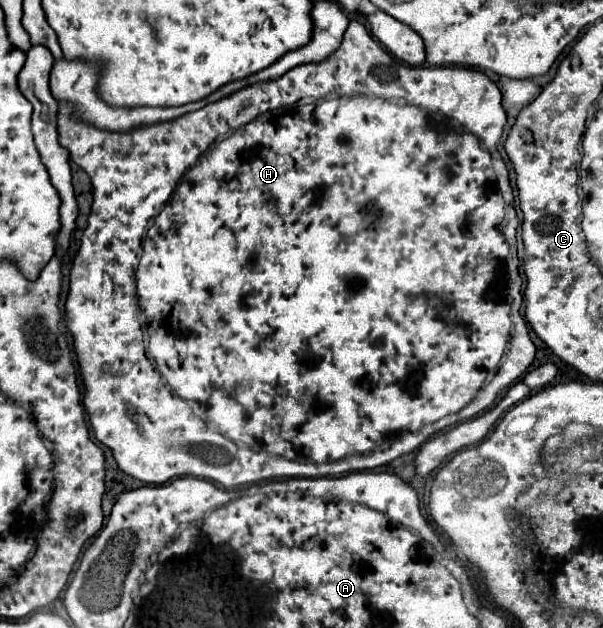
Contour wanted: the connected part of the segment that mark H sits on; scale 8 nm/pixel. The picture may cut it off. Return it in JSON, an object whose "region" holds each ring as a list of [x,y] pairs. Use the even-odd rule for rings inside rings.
{"region":[[[352,20],[352,22],[350,22],[350,26],[348,26],[348,30],[346,30],[346,34],[344,34],[344,40],[342,40],[342,44],[340,44],[340,48],[338,48],[338,50],[336,50],[336,52],[334,52],[334,54],[332,54],[332,56],[328,56],[328,58],[326,58],[326,60],[324,60],[324,62],[318,62],[318,64],[302,64],[302,66],[296,66],[296,68],[292,68],[292,70],[290,70],[290,72],[286,72],[286,74],[284,74],[284,76],[280,76],[280,78],[278,78],[278,80],[272,80],[272,82],[262,82],[262,84],[258,84],[258,86],[250,86],[250,88],[246,88],[246,90],[240,90],[240,92],[236,92],[236,94],[230,94],[230,96],[228,96],[228,98],[224,98],[224,100],[218,100],[218,102],[214,102],[214,104],[208,104],[208,106],[204,106],[204,108],[200,108],[200,110],[196,110],[196,112],[190,112],[190,114],[186,114],[186,116],[180,116],[180,118],[176,118],[176,120],[172,120],[172,122],[168,122],[168,124],[154,124],[154,126],[144,126],[144,128],[138,128],[138,130],[132,130],[132,132],[126,132],[126,134],[116,134],[116,132],[102,132],[102,130],[98,130],[98,128],[94,128],[94,126],[88,126],[88,124],[84,124],[84,122],[80,122],[80,120],[76,120],[76,118],[72,118],[72,108],[70,108],[70,106],[60,106],[60,112],[58,112],[58,132],[60,132],[60,144],[62,144],[62,146],[66,146],[66,148],[68,148],[68,150],[70,150],[70,158],[74,158],[74,162],[76,162],[76,164],[78,164],[78,166],[80,166],[80,168],[82,168],[82,170],[84,170],[84,172],[86,172],[86,174],[88,174],[88,176],[90,176],[90,180],[92,180],[92,186],[94,186],[94,202],[92,202],[92,212],[90,212],[90,218],[88,218],[88,228],[86,228],[86,230],[84,230],[84,236],[82,236],[82,244],[80,244],[80,250],[78,250],[78,254],[76,254],[76,258],[74,258],[74,262],[72,262],[72,270],[70,270],[70,290],[68,290],[68,298],[66,298],[66,302],[64,302],[64,320],[66,320],[66,328],[68,328],[68,332],[70,332],[70,334],[72,334],[72,338],[74,338],[74,350],[76,350],[76,356],[78,356],[78,366],[80,366],[80,374],[82,374],[82,382],[84,382],[84,408],[86,408],[86,412],[88,412],[88,418],[90,418],[90,424],[92,424],[92,428],[94,428],[94,436],[96,436],[96,440],[98,440],[98,442],[102,442],[102,444],[104,444],[104,446],[106,446],[106,448],[110,448],[110,450],[112,450],[112,456],[114,456],[114,460],[116,460],[116,462],[118,462],[118,466],[120,466],[120,470],[122,470],[122,472],[126,472],[126,474],[130,474],[130,476],[132,476],[132,478],[136,478],[136,480],[142,480],[142,482],[146,482],[146,484],[164,484],[164,482],[168,482],[168,480],[170,480],[170,478],[178,478],[178,476],[196,476],[196,478],[204,478],[204,480],[212,480],[212,482],[216,482],[216,484],[220,484],[220,486],[224,486],[224,488],[236,488],[236,487],[238,487],[238,486],[247,486],[247,485],[250,485],[250,484],[253,484],[253,483],[254,483],[254,482],[255,482],[255,483],[258,483],[258,482],[260,482],[260,480],[270,480],[270,478],[298,478],[298,476],[338,476],[338,474],[344,474],[344,472],[358,472],[358,470],[370,470],[370,468],[376,468],[376,466],[384,466],[384,464],[390,464],[390,462],[392,462],[392,460],[394,460],[394,458],[398,458],[398,456],[402,456],[402,454],[408,454],[408,452],[414,452],[414,450],[416,450],[416,448],[418,448],[418,446],[420,446],[420,444],[424,444],[424,442],[426,442],[426,440],[428,440],[428,438],[430,438],[430,436],[432,436],[432,434],[436,434],[436,432],[440,432],[440,430],[442,430],[442,428],[446,428],[446,426],[454,426],[454,424],[456,424],[456,422],[462,422],[462,420],[468,420],[468,418],[474,418],[474,416],[476,416],[476,414],[480,414],[480,412],[484,412],[484,410],[488,410],[488,408],[490,408],[490,406],[492,406],[492,404],[494,404],[494,402],[496,402],[496,400],[498,400],[498,394],[500,394],[500,392],[502,392],[502,390],[506,390],[506,388],[508,388],[508,386],[512,386],[512,384],[514,384],[514,380],[518,380],[518,378],[520,378],[520,376],[522,376],[522,374],[524,374],[524,372],[526,372],[526,370],[528,370],[528,366],[530,366],[530,364],[532,364],[532,360],[534,360],[534,354],[536,354],[536,348],[534,348],[534,342],[532,342],[532,340],[530,340],[530,336],[528,336],[528,328],[526,328],[526,322],[522,322],[522,316],[520,316],[520,314],[518,314],[518,312],[512,312],[512,314],[510,314],[510,318],[508,318],[508,312],[510,312],[510,296],[508,296],[508,292],[506,292],[506,274],[504,274],[504,272],[506,272],[506,268],[508,268],[508,274],[510,274],[510,290],[520,290],[520,284],[522,284],[522,280],[520,280],[520,274],[518,274],[518,258],[516,258],[516,226],[518,226],[518,218],[516,218],[516,212],[514,212],[514,208],[512,208],[512,205],[513,205],[513,202],[514,202],[514,196],[513,196],[513,191],[512,191],[512,187],[511,187],[511,185],[510,185],[510,180],[509,180],[509,172],[508,172],[508,170],[506,170],[506,166],[504,166],[504,162],[500,162],[500,164],[496,164],[496,166],[494,166],[494,170],[492,170],[492,162],[490,162],[490,154],[492,154],[492,158],[496,158],[496,160],[500,160],[500,154],[498,154],[498,152],[496,152],[496,144],[498,144],[498,140],[500,140],[500,136],[502,136],[502,130],[504,130],[504,124],[506,124],[506,112],[504,112],[504,108],[502,108],[502,94],[500,94],[500,90],[498,90],[498,88],[496,88],[496,84],[494,84],[494,82],[492,82],[492,80],[490,80],[490,78],[488,78],[488,76],[486,76],[486,74],[482,74],[482,72],[478,72],[478,70],[475,70],[475,69],[473,69],[473,68],[466,68],[466,67],[465,67],[465,68],[464,68],[464,67],[460,67],[460,66],[437,66],[437,67],[428,67],[428,66],[394,66],[394,64],[396,64],[396,60],[394,60],[394,58],[392,58],[392,56],[390,56],[390,54],[388,54],[388,52],[386,52],[386,50],[382,50],[382,48],[380,48],[380,44],[378,44],[378,42],[376,42],[376,40],[372,40],[372,36],[370,36],[370,34],[368,34],[368,30],[366,30],[366,28],[364,28],[364,26],[362,26],[362,24],[360,24],[360,22],[358,22],[358,20]],[[376,66],[388,66],[388,74],[384,74],[384,70],[376,70]],[[429,110],[436,110],[436,112],[438,112],[438,110],[440,110],[440,114],[448,114],[448,118],[454,118],[454,120],[458,120],[458,122],[460,122],[460,124],[464,124],[464,126],[466,126],[466,128],[468,128],[468,131],[469,131],[469,132],[472,132],[472,134],[476,134],[476,136],[472,136],[472,134],[468,134],[468,132],[460,132],[460,130],[458,130],[458,126],[456,126],[456,124],[452,124],[452,122],[448,122],[448,120],[444,120],[444,118],[438,118],[438,116],[434,116],[434,115],[435,115],[435,112],[434,112],[434,111],[429,111]],[[308,116],[310,116],[310,122],[314,122],[314,126],[304,126],[304,122],[306,122],[306,120],[308,120]],[[496,186],[497,186],[497,190],[498,190],[498,192],[500,192],[500,193],[501,193],[501,195],[502,195],[502,196],[504,196],[504,200],[506,200],[506,204],[508,204],[508,206],[506,206],[506,210],[508,210],[508,217],[507,217],[507,218],[506,218],[506,219],[505,219],[505,220],[506,220],[506,221],[504,221],[504,222],[503,222],[503,224],[502,224],[502,218],[504,218],[504,202],[500,202],[500,194],[496,194]],[[490,372],[496,372],[496,374],[494,374],[494,378],[492,378],[492,380],[490,380],[490,382],[488,382],[488,384],[484,384],[484,382],[486,382],[486,378],[488,378],[488,374],[490,374]]]}

